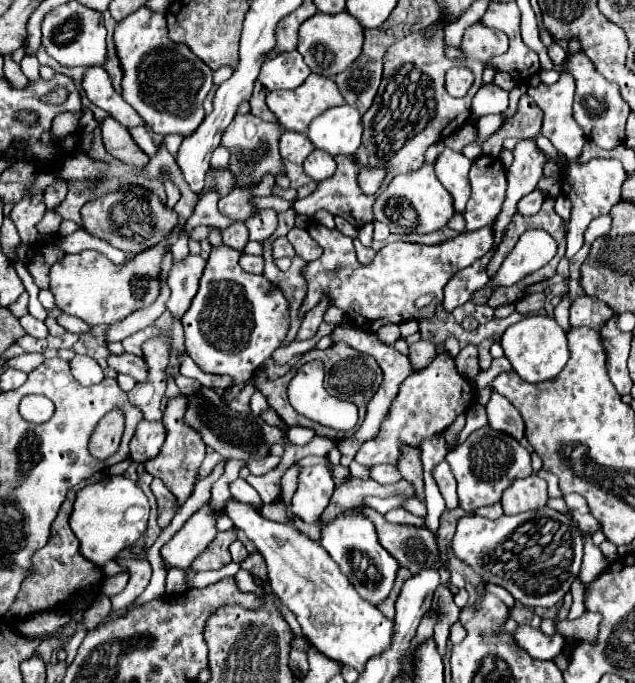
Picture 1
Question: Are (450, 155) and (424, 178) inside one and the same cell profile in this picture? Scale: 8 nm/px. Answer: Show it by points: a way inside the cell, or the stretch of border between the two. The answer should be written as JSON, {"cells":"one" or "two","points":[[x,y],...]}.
{"cells":"two","points":[[433,164],[438,180],[452,195],[456,212]]}

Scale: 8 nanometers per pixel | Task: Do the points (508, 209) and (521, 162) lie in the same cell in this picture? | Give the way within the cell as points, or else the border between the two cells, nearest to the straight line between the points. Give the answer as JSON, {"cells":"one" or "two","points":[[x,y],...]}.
{"cells":"one","points":[[516,185]]}

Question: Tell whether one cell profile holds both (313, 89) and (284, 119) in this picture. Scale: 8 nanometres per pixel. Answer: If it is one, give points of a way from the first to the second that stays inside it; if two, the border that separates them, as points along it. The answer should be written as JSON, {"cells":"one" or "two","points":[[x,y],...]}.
{"cells":"one","points":[[301,105]]}

